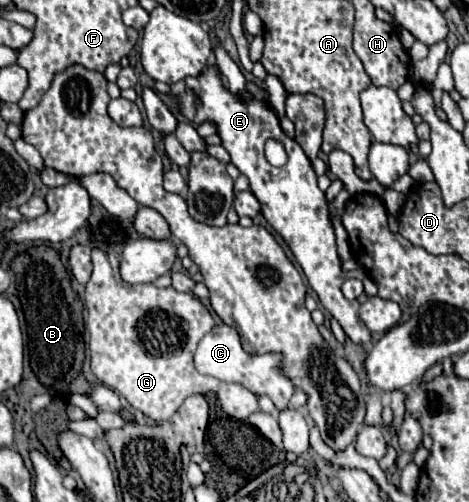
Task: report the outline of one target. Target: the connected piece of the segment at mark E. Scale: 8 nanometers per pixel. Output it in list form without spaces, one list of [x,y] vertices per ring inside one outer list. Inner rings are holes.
[[[208,65],[198,75],[198,87],[202,89],[202,105],[198,111],[190,111],[190,97],[186,81],[180,81],[178,85],[172,85],[170,95],[180,97],[180,113],[188,115],[192,123],[214,123],[216,133],[222,139],[222,147],[230,153],[232,163],[238,163],[238,171],[244,173],[250,179],[250,191],[256,195],[256,199],[262,203],[262,215],[264,219],[280,233],[280,237],[286,241],[290,251],[294,253],[296,261],[300,263],[310,287],[316,291],[320,303],[332,313],[332,317],[342,325],[346,335],[354,343],[370,343],[370,331],[364,327],[364,323],[358,319],[356,303],[348,301],[340,285],[344,283],[344,273],[340,269],[340,257],[336,251],[334,241],[334,229],[330,223],[330,211],[324,193],[320,191],[316,183],[316,173],[310,165],[310,159],[302,151],[302,147],[290,139],[278,121],[278,115],[268,103],[268,93],[260,89],[256,83],[246,81],[246,91],[250,93],[250,99],[244,99],[240,95],[234,95],[228,91],[228,87],[222,81],[222,75],[216,65]],[[266,139],[278,139],[284,143],[288,153],[288,165],[286,167],[272,167],[264,157],[264,143]]]

